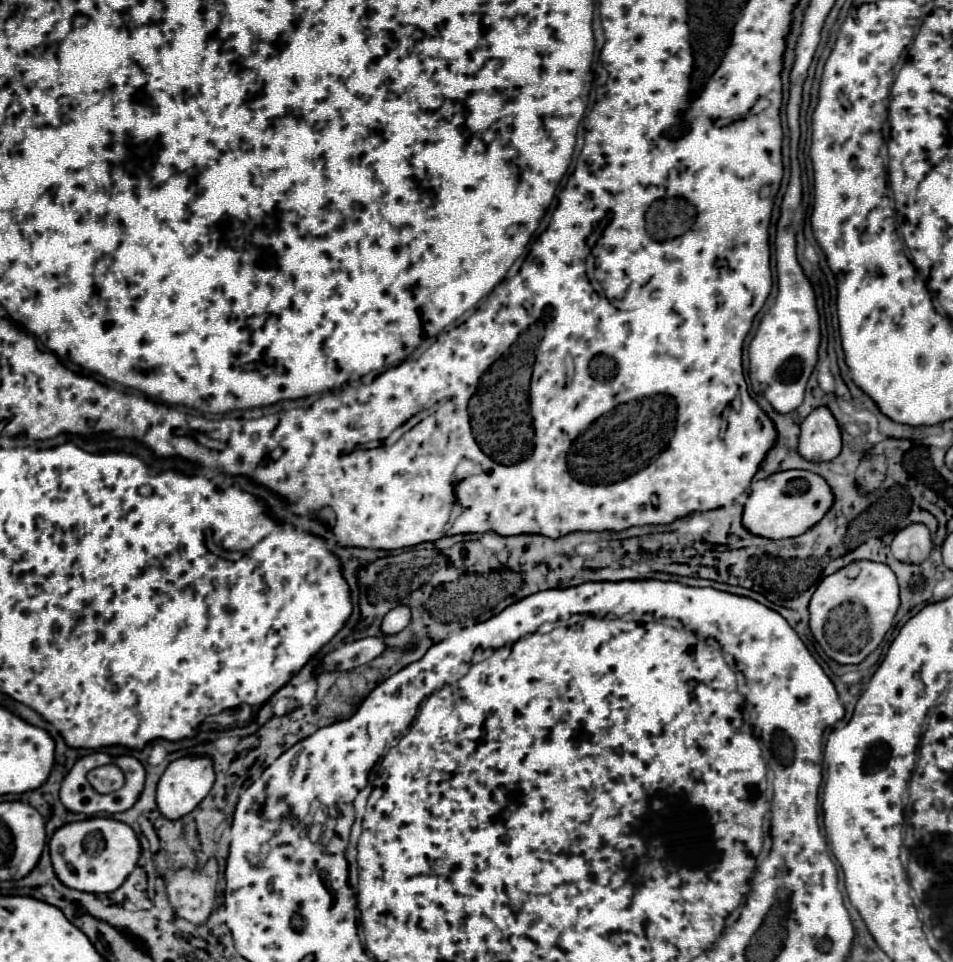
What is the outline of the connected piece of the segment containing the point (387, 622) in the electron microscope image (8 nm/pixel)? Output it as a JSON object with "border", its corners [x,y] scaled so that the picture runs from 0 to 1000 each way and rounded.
{"border":[[[418,630],[413,634],[409,634],[403,642],[401,642],[401,659],[403,661],[411,661],[411,659],[418,659],[420,655],[424,655],[430,647],[430,632],[428,630]]]}

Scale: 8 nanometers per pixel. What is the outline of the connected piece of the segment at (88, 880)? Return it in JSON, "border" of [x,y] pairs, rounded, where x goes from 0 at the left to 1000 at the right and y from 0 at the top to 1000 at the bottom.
{"border":[[[90,850],[67,857],[57,865],[50,879],[59,911],[73,923],[101,929],[120,927],[141,904],[147,890],[147,875],[141,863],[118,850]]]}

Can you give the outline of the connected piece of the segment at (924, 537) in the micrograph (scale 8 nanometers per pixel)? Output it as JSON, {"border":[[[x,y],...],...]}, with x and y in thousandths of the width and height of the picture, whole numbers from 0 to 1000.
{"border":[[[955,545],[946,549],[934,567],[935,574],[944,584],[967,586],[978,570],[976,551],[970,545]]]}

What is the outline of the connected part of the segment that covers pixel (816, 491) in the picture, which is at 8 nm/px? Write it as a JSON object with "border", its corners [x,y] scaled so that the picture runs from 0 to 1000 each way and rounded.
{"border":[[[825,489],[795,499],[787,505],[787,516],[781,528],[779,545],[783,547],[783,551],[800,559],[833,559],[856,547],[867,536],[873,522],[873,507],[860,493],[848,489]]]}

